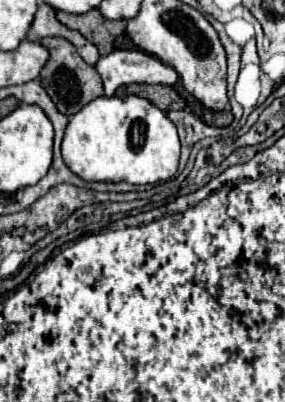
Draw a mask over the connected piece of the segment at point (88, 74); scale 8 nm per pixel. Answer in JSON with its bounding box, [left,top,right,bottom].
[40,37,104,115]

